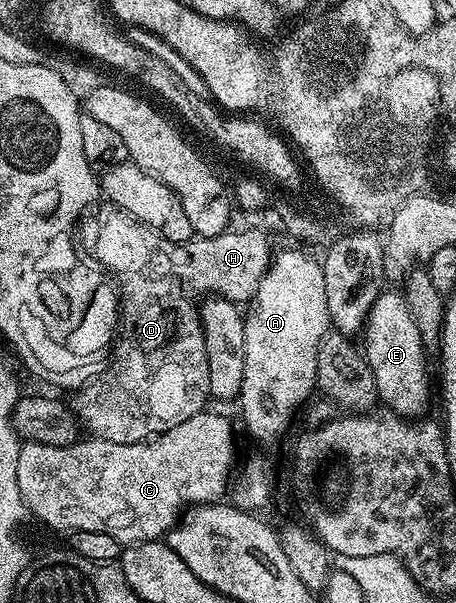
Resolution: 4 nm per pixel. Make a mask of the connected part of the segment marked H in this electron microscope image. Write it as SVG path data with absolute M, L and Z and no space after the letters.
M244 229L236 234L228 232L212 238L191 236L184 241L188 241L184 246L172 245L171 261L178 277L193 289L207 290L203 292L216 298L226 298L236 304L250 303L271 265L273 249L267 243L268 235L264 231Z

